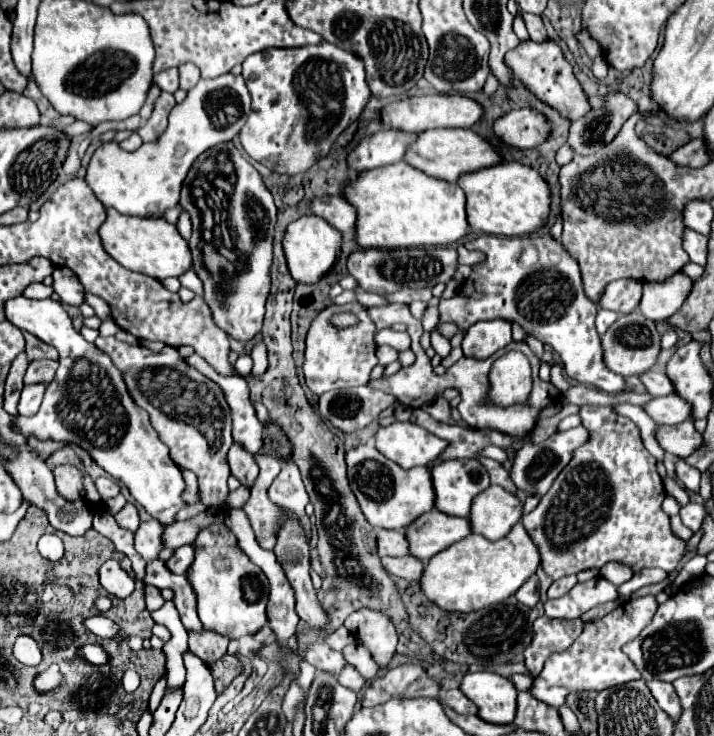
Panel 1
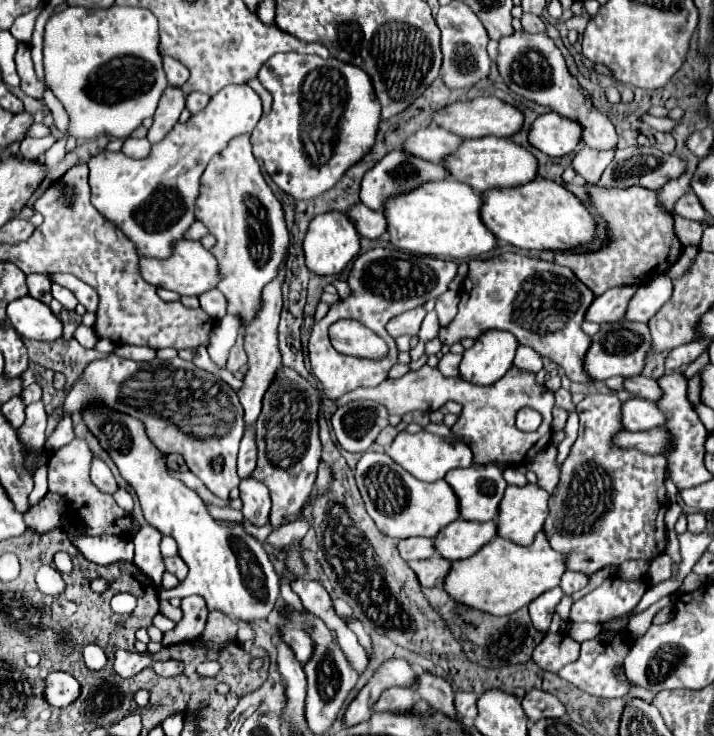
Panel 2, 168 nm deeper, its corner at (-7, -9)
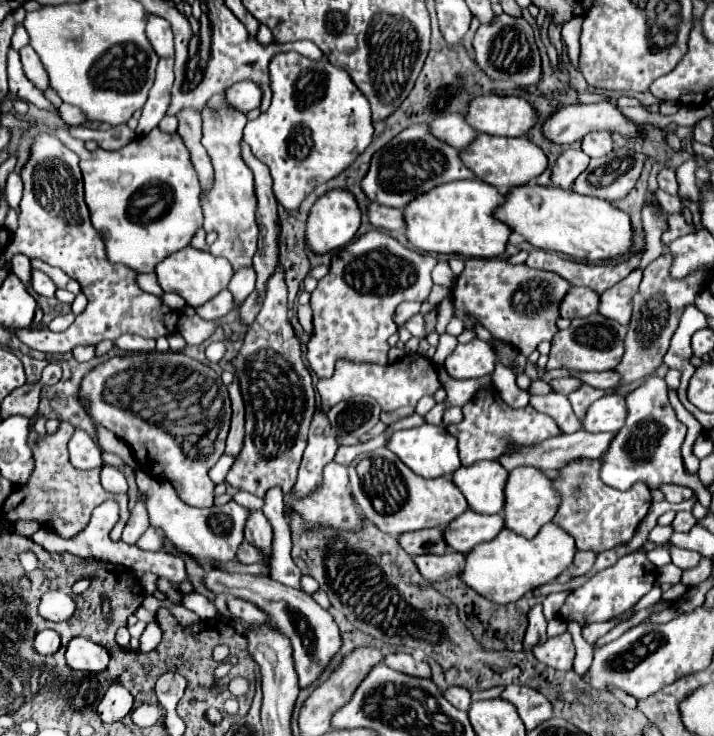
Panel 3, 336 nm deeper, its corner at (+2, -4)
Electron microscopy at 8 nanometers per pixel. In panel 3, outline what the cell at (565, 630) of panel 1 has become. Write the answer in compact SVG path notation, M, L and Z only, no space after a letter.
M566 631L561 635L550 637L544 645L534 647L532 649L534 657L554 669L560 671L568 671L572 669L572 661L574 661L574 643L572 643L572 635Z

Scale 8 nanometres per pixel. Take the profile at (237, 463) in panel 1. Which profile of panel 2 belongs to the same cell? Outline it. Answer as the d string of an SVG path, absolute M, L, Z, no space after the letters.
M247 476L239 484L241 500L243 500L243 516L247 522L265 526L269 520L269 508L271 508L271 498L269 490L261 480L255 480L253 476Z

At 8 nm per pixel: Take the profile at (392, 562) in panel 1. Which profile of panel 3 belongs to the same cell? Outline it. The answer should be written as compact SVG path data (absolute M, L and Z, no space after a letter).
M448 551L444 555L420 555L414 557L420 573L430 581L442 581L450 577L458 577L464 569L466 555L458 551Z

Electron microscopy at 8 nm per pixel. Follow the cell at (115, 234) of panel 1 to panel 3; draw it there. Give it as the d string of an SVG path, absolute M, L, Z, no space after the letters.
M186 247L184 251L176 251L168 259L164 259L162 263L158 263L156 265L156 275L158 275L158 283L160 283L160 287L164 291L182 295L184 301L186 301L186 305L190 305L190 307L196 309L200 305L208 303L220 291L224 291L228 287L232 275L234 275L234 271L232 271L232 265L228 263L228 259L214 257L208 251Z

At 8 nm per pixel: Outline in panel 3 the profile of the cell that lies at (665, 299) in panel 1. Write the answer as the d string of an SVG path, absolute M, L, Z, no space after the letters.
M636 269L626 279L622 279L616 287L608 289L606 303L600 303L598 313L604 315L606 319L628 325L630 315L632 315L632 295L636 293L636 287L640 285L640 275L642 275L642 271Z

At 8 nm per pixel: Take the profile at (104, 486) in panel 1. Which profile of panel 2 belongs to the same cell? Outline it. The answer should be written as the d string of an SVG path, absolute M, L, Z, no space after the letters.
M93 458L93 464L91 464L91 480L105 494L113 496L117 492L117 482L115 482L109 466L97 458Z

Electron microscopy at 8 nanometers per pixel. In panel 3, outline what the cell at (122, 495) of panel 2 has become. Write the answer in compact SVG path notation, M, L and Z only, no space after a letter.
M104 465L102 469L102 487L110 493L126 493L128 489L124 475L116 467L110 467L110 465Z

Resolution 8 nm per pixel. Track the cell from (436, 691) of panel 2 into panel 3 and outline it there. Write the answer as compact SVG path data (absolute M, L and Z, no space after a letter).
M388 653L384 657L384 663L400 673L430 677L430 665L426 661L416 661L410 653Z

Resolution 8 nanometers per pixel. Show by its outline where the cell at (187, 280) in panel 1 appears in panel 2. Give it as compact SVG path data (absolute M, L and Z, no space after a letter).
M217 288L203 292L199 296L199 302L201 302L201 308L205 312L209 312L209 316L213 316L217 320L225 316L225 304L227 304L227 300L225 300L225 296Z

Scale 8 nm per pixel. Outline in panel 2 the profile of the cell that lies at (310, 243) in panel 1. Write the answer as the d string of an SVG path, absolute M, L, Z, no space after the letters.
M327 212L319 214L311 224L303 240L303 254L305 254L305 266L309 272L317 276L329 276L345 270L345 266L357 256L359 252L359 234L355 226L349 222L349 218L343 212Z

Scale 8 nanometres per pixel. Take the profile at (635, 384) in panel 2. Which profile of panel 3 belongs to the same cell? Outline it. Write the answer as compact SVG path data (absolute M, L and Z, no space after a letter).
M602 371L602 373L572 373L572 377L580 379L582 383L586 383L590 387L604 389L604 391L610 391L620 381L620 375L616 375L614 371Z

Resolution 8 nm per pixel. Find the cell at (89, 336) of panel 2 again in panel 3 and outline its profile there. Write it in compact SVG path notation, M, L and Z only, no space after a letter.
M68 313L68 315L58 315L58 317L54 317L50 323L48 323L48 327L52 329L52 331L64 331L64 329L68 329L68 325L74 321L74 313Z

